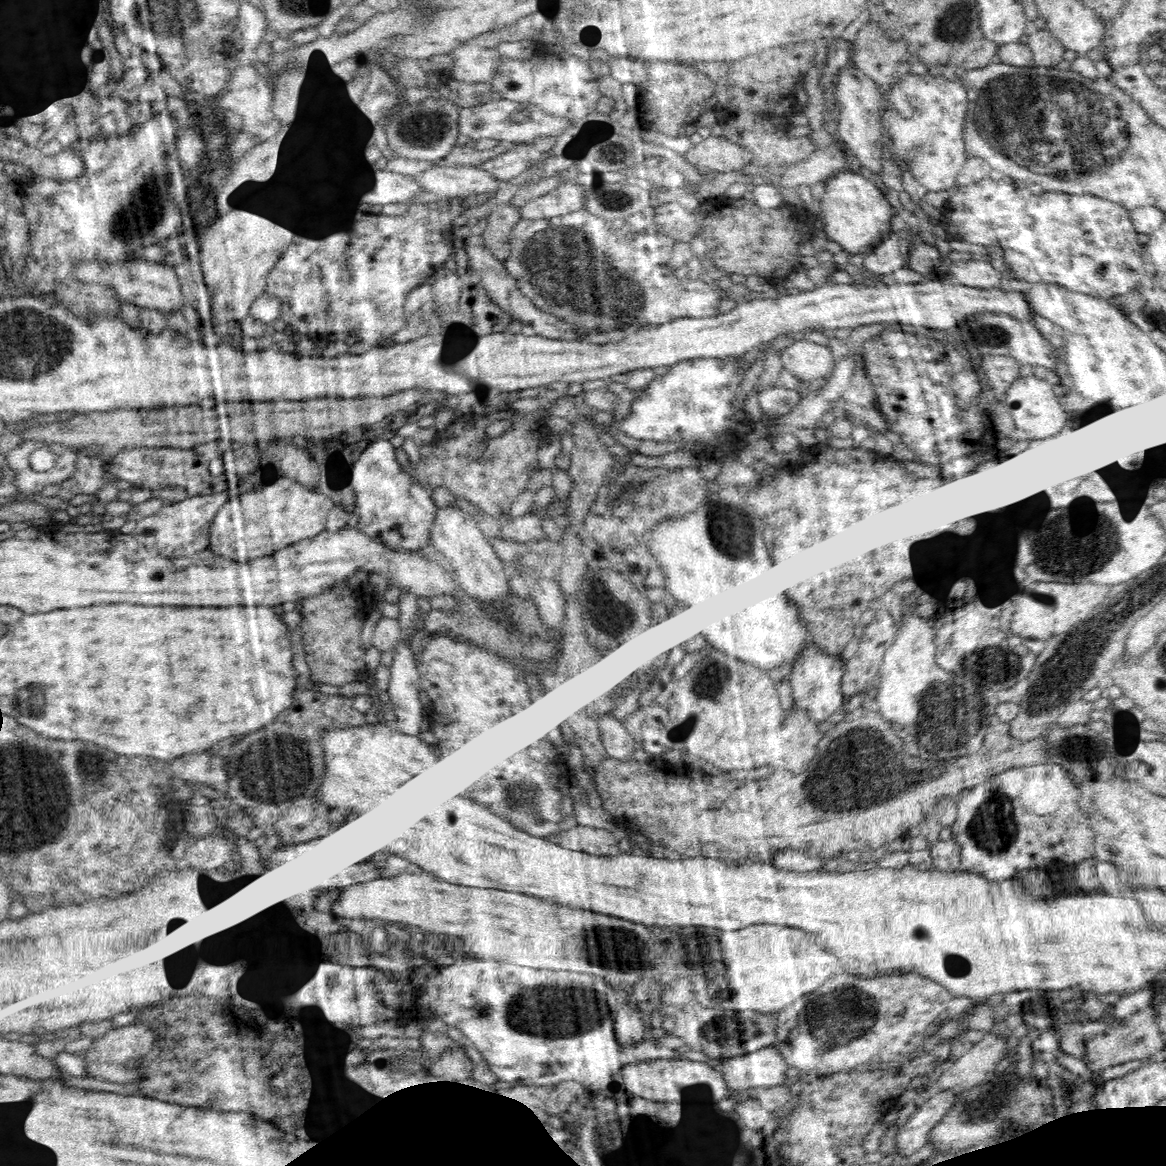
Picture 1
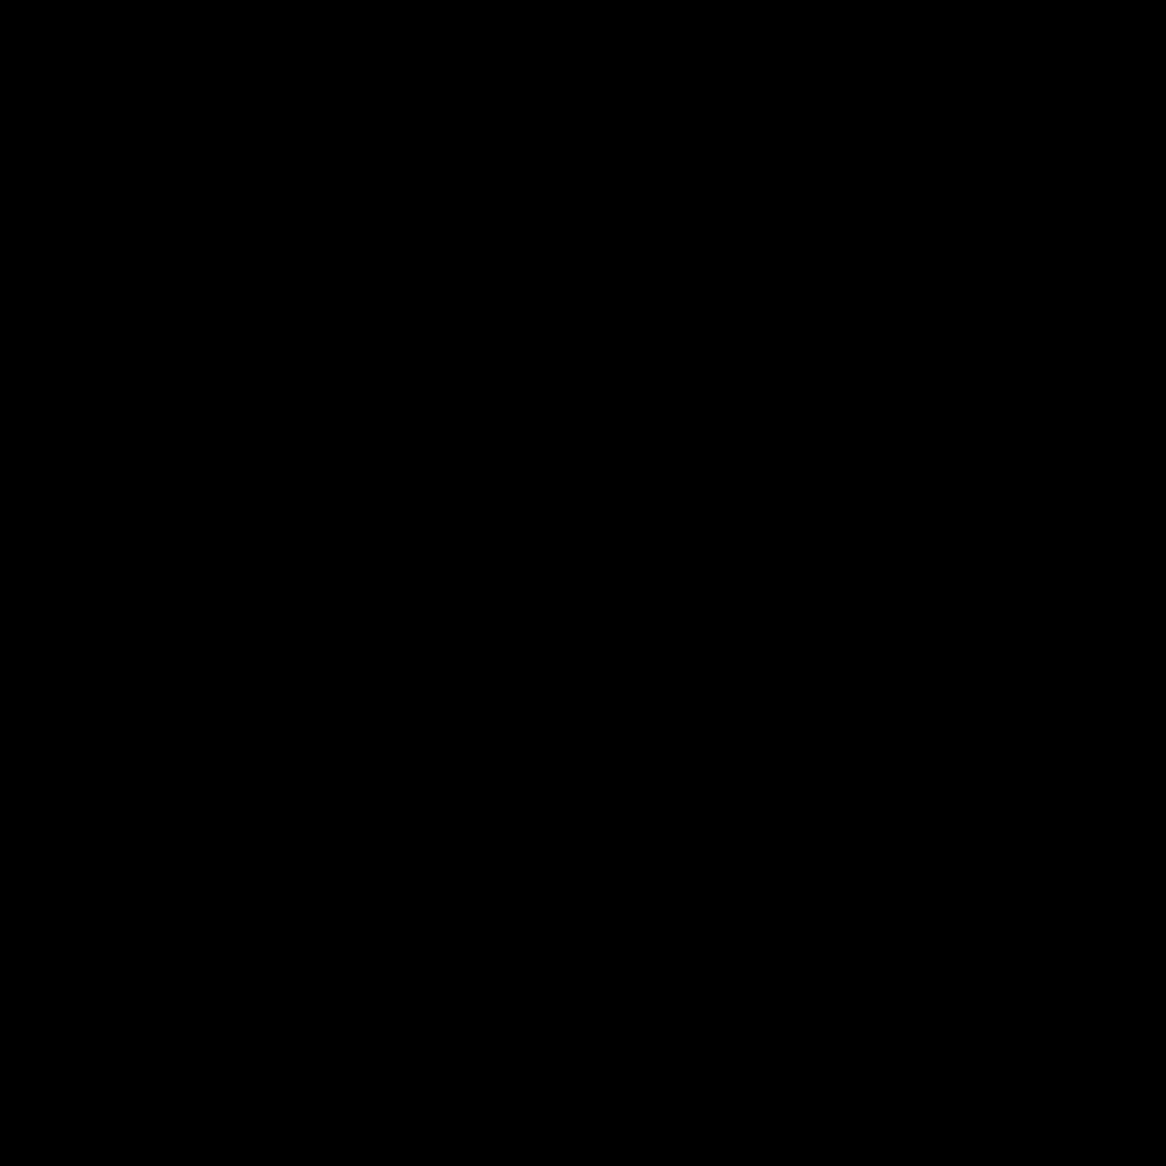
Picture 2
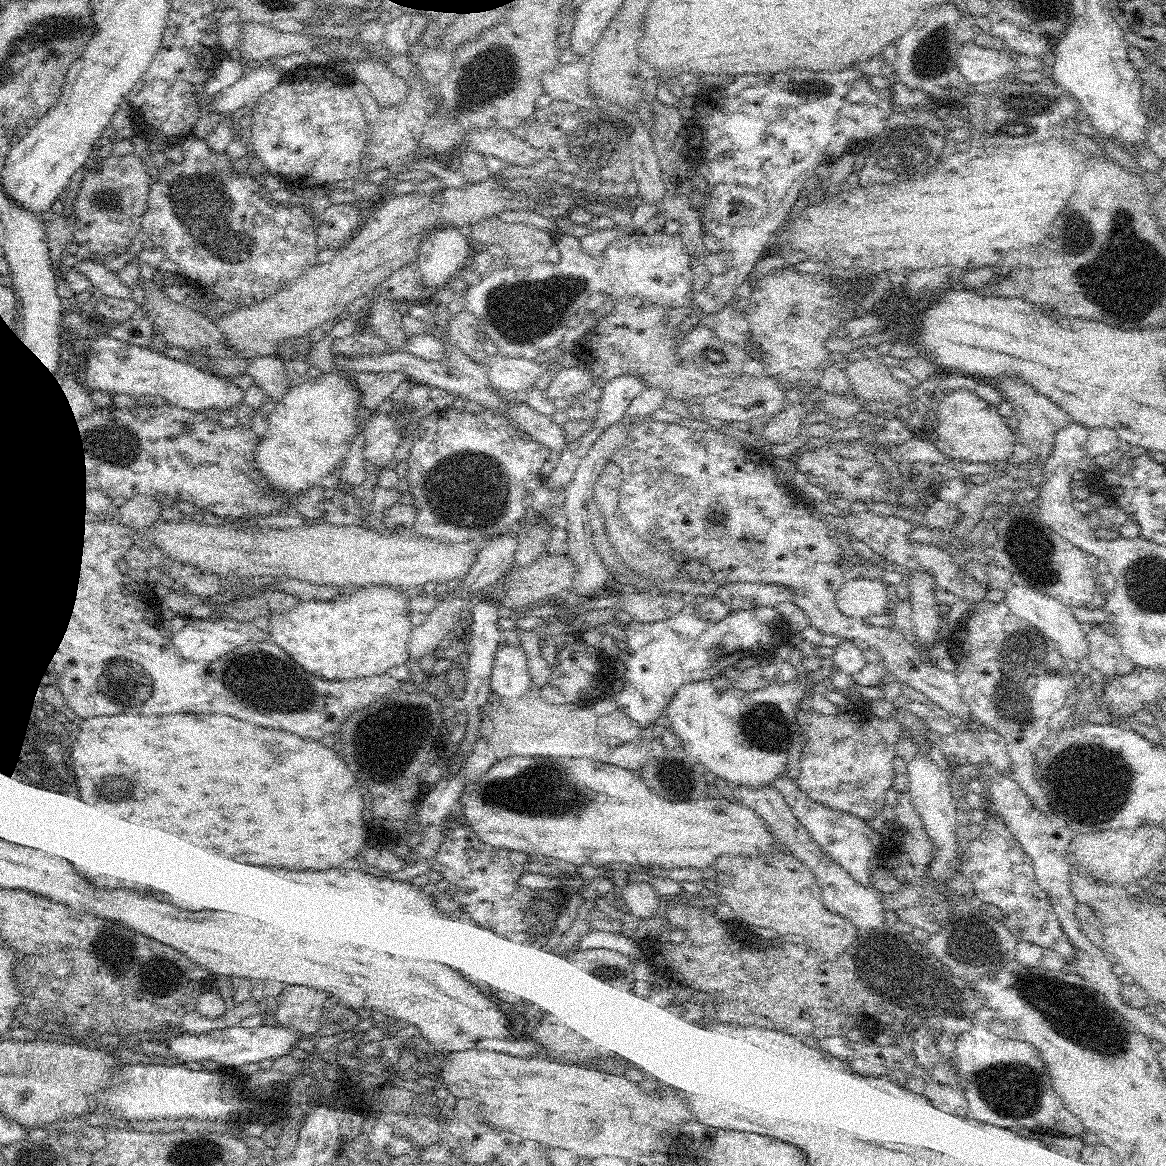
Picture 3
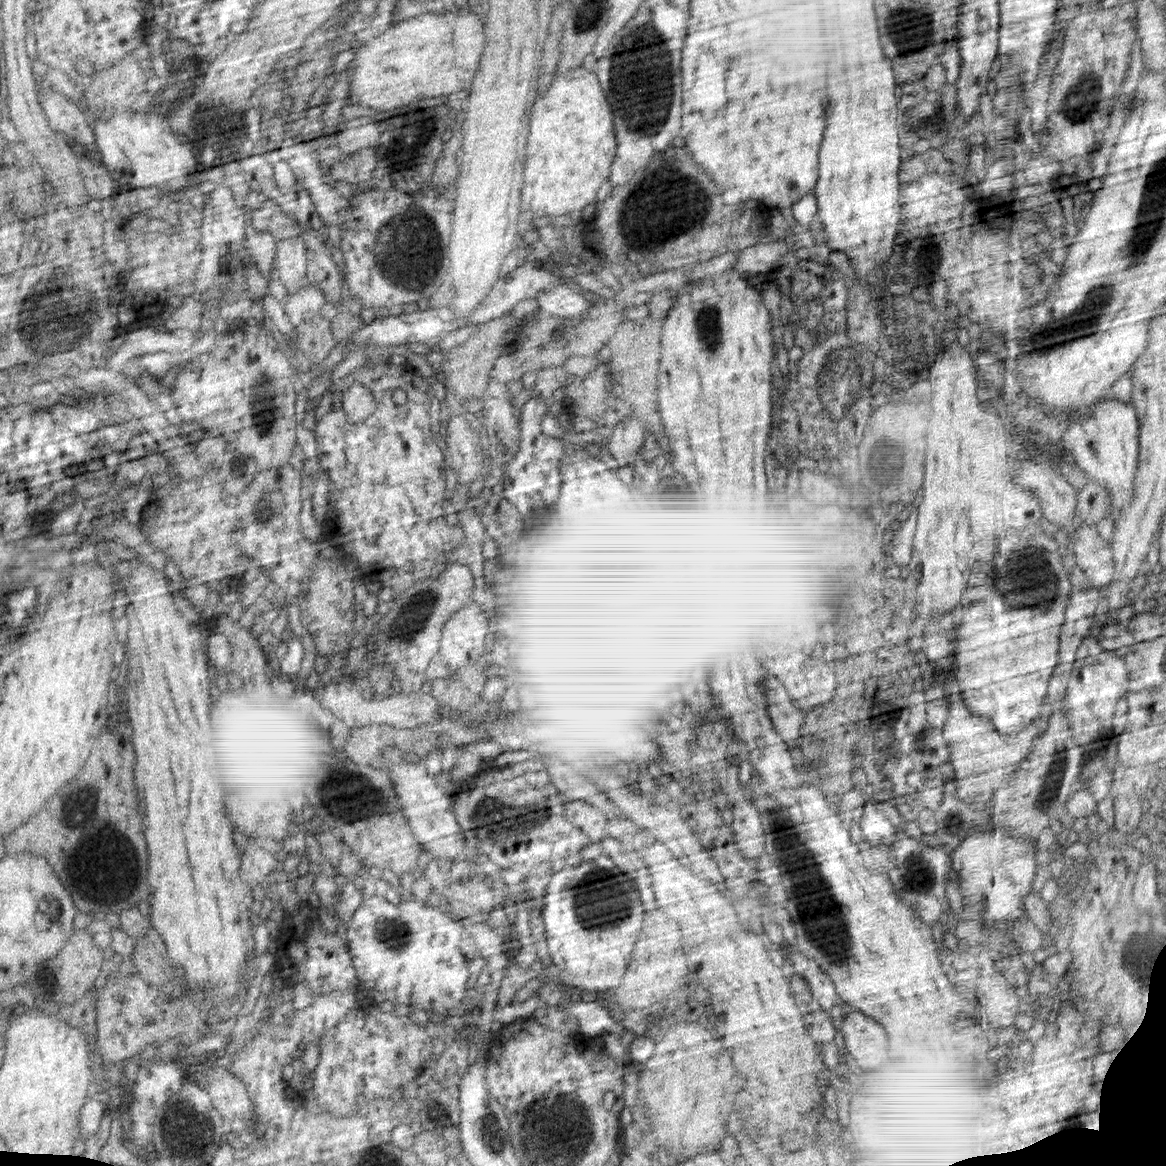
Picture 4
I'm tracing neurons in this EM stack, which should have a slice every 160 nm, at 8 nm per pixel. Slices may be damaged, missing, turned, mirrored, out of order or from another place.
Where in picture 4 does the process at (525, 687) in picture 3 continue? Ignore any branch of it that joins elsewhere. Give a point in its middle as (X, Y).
(562, 300)

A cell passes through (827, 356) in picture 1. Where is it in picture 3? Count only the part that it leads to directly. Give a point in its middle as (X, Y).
(859, 598)

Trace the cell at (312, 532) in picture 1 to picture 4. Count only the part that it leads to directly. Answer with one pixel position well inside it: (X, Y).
(570, 153)

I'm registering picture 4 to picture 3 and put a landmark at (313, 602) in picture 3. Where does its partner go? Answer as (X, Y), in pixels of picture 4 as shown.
(550, 110)

